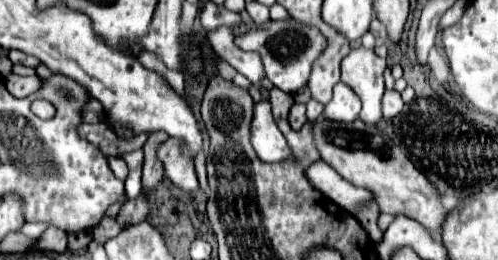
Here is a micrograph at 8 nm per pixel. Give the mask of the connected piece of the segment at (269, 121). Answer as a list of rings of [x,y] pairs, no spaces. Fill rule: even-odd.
[[[269,101],[255,103],[255,115],[251,123],[251,143],[259,159],[265,163],[291,161],[291,149],[273,121]]]

